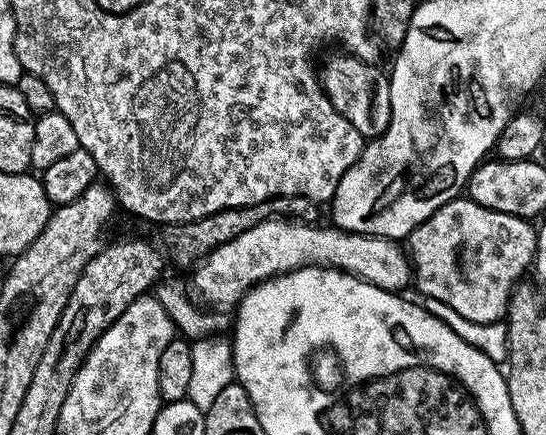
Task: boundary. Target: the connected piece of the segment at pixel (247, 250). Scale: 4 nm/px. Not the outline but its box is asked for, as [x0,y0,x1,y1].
[193,219,411,307]

